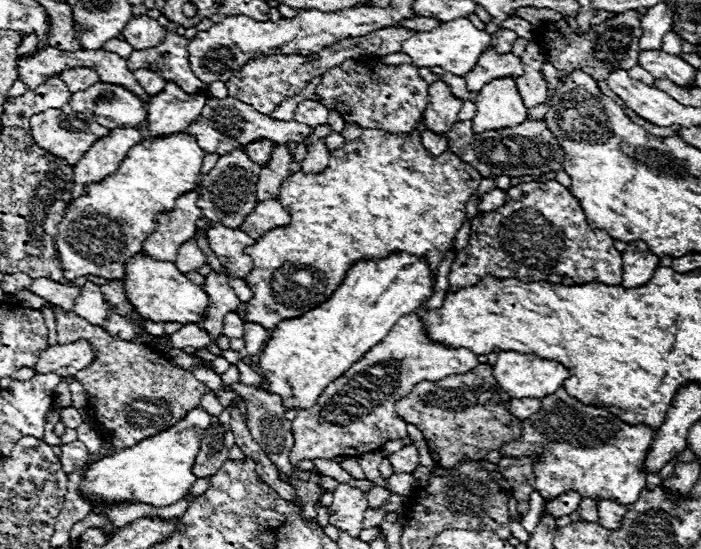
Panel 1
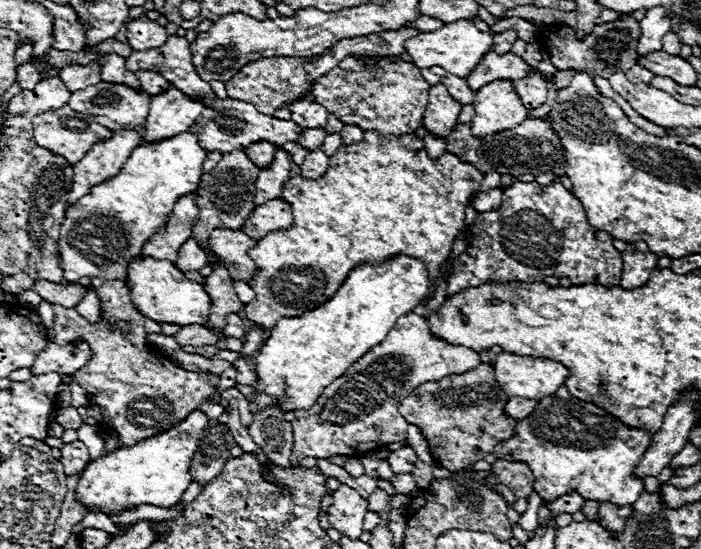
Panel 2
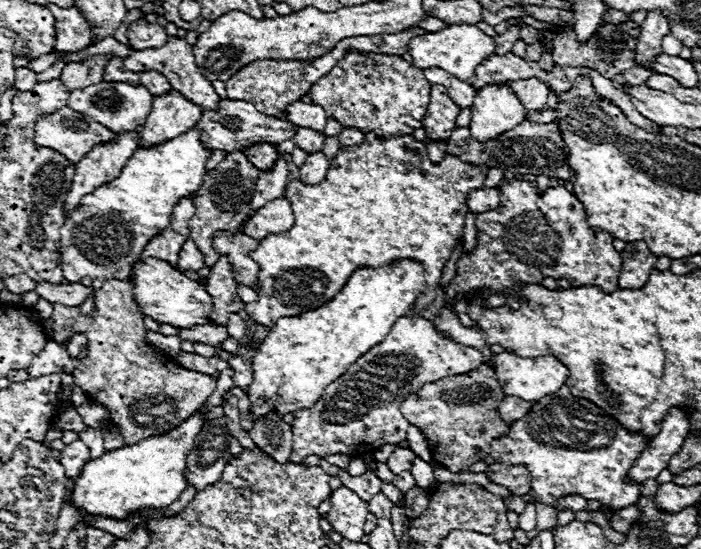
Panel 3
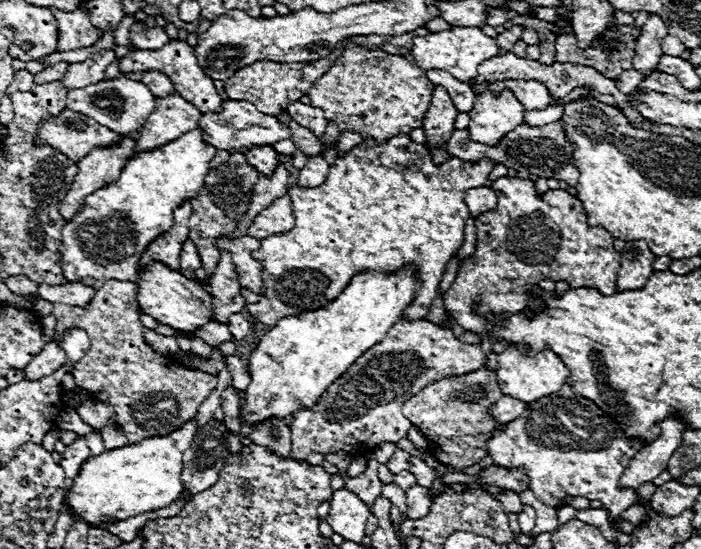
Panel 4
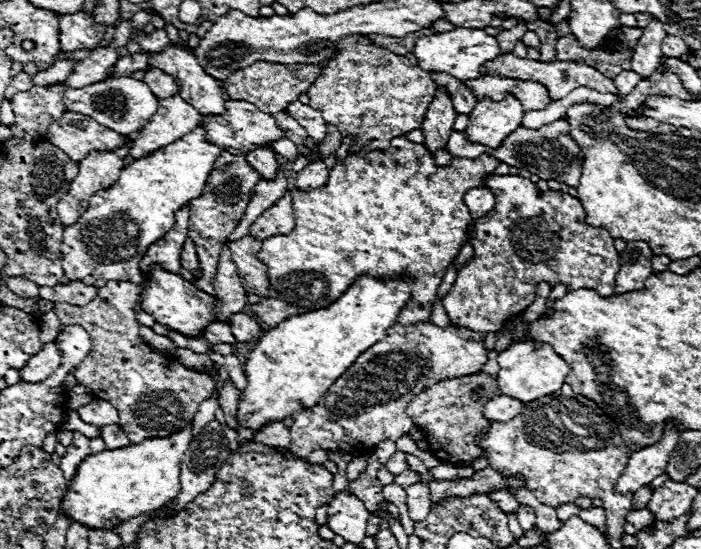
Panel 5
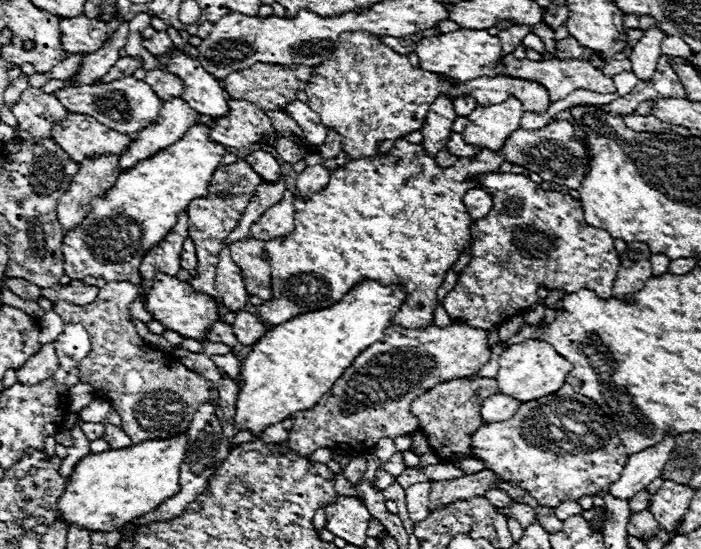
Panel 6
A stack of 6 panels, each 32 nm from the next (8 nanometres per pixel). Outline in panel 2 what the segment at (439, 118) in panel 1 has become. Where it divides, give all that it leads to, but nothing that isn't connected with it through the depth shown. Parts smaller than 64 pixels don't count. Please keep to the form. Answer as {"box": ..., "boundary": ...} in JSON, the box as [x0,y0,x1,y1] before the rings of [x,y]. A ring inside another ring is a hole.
{"box":[422,84,462,136],"boundary":[[[434,84],[428,92],[428,100],[430,102],[424,112],[422,124],[434,136],[448,136],[448,132],[452,132],[452,128],[456,126],[462,104],[458,100],[452,100],[444,84]]]}

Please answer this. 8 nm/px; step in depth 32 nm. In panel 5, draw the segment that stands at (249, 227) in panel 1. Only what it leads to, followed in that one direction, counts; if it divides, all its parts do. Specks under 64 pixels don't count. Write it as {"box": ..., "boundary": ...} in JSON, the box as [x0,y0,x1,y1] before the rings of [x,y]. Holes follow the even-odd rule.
{"box":[250,192,294,240],"boundary":[[[288,192],[284,198],[276,200],[272,208],[264,210],[256,222],[250,226],[250,236],[256,240],[264,240],[276,234],[288,234],[294,228],[294,210],[292,210],[292,198]]]}

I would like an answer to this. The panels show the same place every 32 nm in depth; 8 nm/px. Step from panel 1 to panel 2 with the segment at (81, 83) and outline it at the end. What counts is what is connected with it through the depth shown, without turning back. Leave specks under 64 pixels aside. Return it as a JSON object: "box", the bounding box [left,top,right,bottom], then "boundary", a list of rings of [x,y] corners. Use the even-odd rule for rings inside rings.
{"box":[60,62,100,92],"boundary":[[[96,62],[88,66],[68,66],[64,68],[64,72],[60,72],[60,80],[66,84],[70,92],[84,90],[100,82],[100,66]]]}

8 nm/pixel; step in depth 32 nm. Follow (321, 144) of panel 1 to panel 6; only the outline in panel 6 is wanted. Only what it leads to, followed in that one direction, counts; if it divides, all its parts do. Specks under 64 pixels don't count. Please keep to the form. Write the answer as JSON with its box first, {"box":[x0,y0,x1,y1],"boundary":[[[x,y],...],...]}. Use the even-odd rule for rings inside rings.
{"box":[296,164,328,196],"boundary":[[[316,164],[316,166],[306,166],[304,172],[298,174],[296,178],[296,188],[302,196],[308,196],[312,192],[322,190],[328,184],[328,170],[324,168],[324,164]]]}

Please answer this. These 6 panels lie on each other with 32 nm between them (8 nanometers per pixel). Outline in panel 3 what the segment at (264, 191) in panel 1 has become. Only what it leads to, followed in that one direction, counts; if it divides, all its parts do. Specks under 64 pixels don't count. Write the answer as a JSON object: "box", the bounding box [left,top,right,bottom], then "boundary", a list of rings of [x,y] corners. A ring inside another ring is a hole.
{"box":[250,152,288,216],"boundary":[[[278,152],[278,158],[274,162],[274,168],[270,172],[260,172],[258,182],[256,182],[256,192],[252,196],[252,210],[250,216],[264,206],[270,200],[276,200],[280,196],[284,196],[286,190],[286,182],[288,182],[288,160],[282,152]]]}

